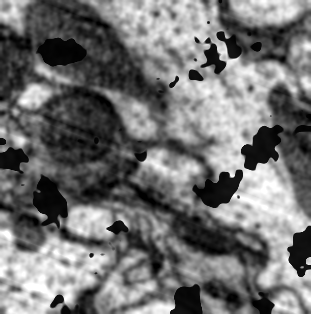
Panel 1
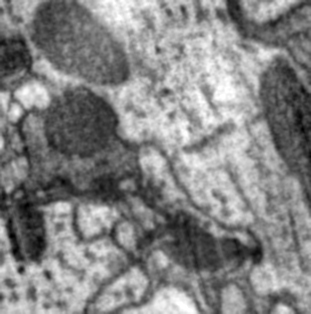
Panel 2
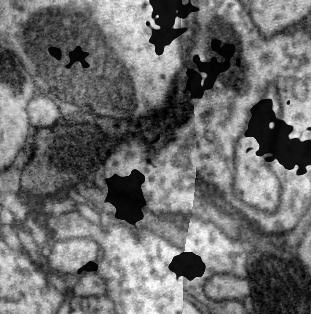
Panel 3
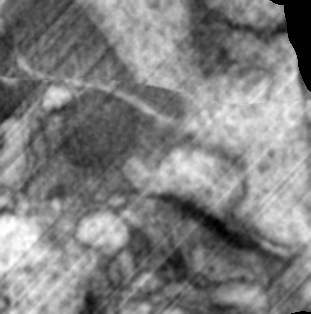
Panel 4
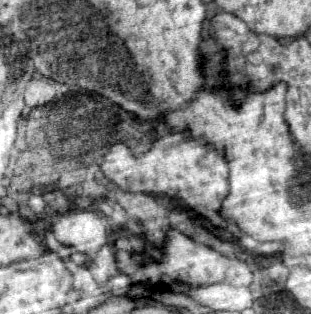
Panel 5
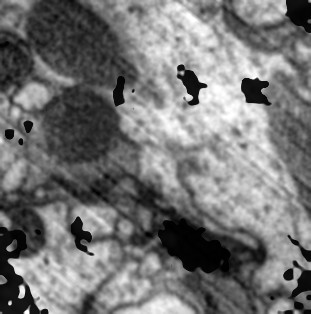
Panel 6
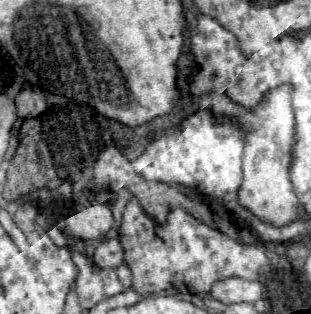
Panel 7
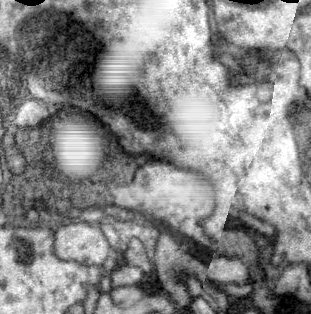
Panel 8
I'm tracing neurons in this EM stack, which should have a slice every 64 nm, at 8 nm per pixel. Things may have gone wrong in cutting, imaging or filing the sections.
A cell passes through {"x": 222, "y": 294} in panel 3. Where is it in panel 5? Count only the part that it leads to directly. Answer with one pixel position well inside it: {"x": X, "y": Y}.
{"x": 220, "y": 297}

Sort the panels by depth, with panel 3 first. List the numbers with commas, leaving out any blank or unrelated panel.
3, 7, 5, 4, 8, 1, 6, 2

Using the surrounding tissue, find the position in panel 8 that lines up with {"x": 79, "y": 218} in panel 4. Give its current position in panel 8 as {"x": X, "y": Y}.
{"x": 55, "y": 233}

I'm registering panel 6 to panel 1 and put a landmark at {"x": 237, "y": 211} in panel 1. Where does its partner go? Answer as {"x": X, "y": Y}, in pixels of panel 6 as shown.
{"x": 237, "y": 211}

